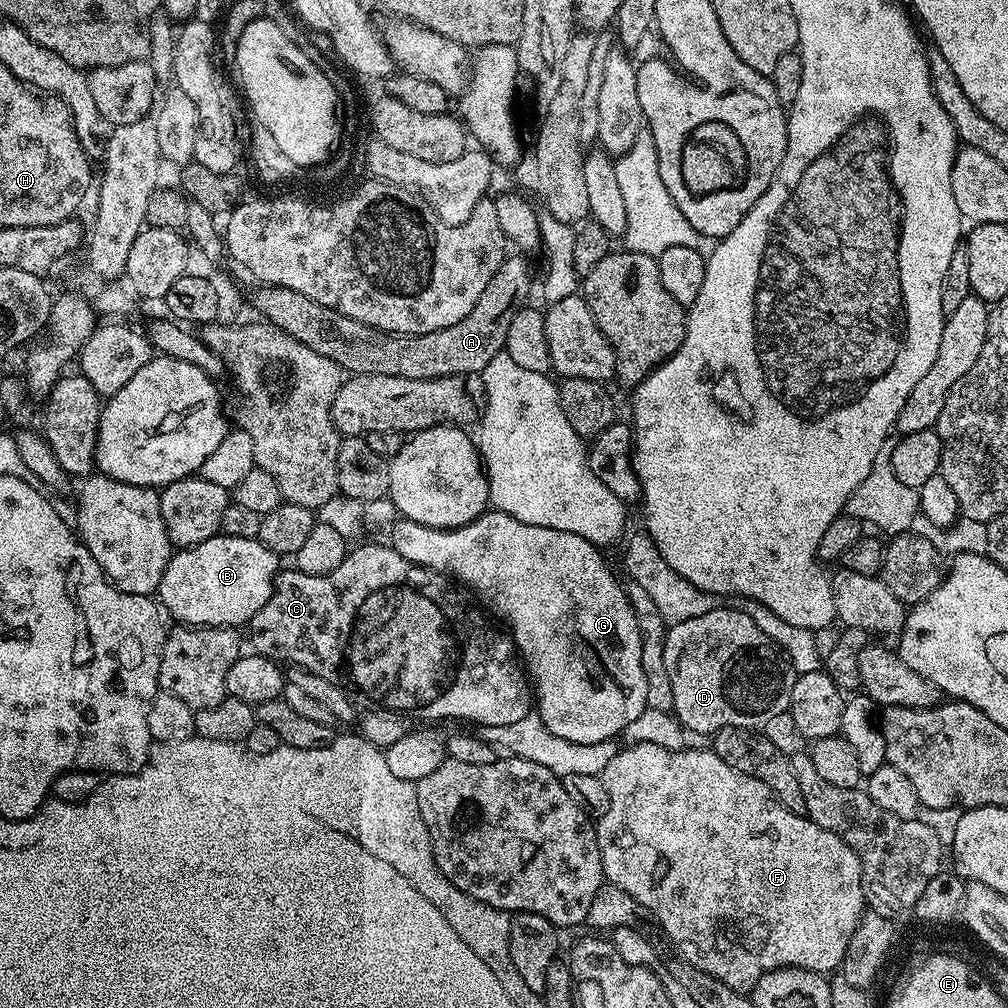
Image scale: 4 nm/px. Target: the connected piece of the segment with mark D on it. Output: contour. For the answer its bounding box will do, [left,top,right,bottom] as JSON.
[664,606,797,734]

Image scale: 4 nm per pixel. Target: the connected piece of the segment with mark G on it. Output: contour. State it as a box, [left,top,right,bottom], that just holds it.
[390,510,648,744]

